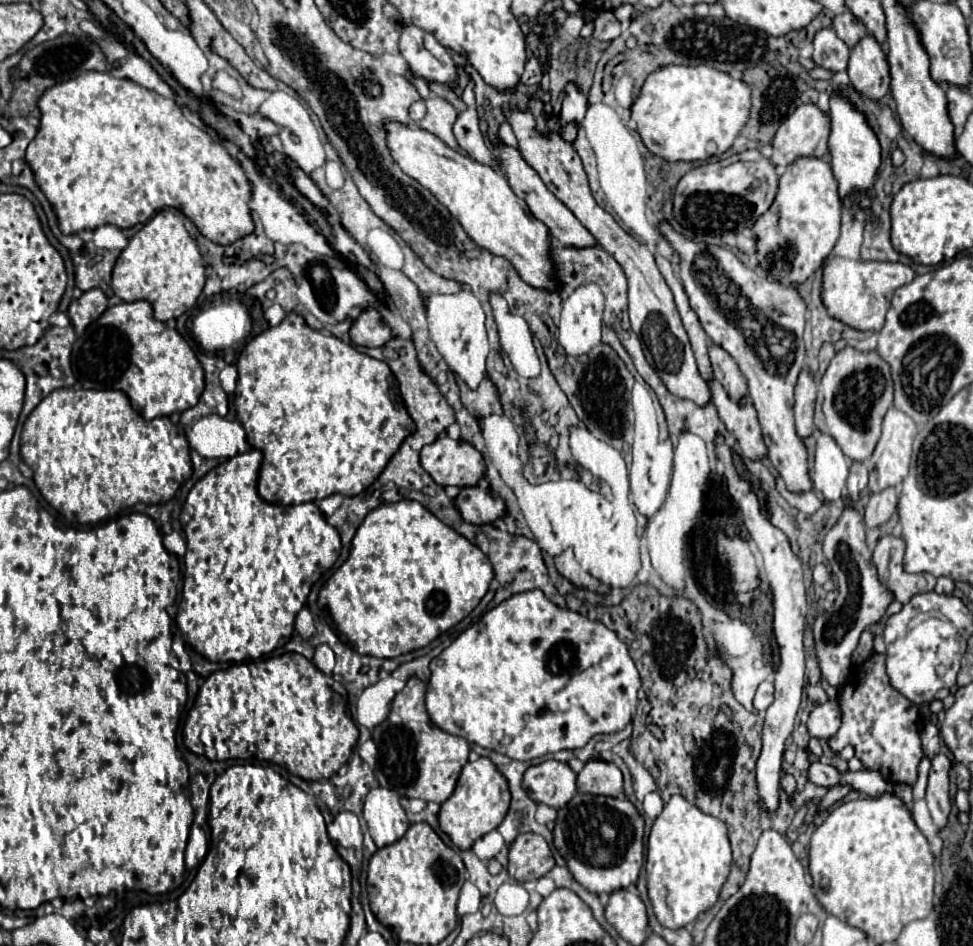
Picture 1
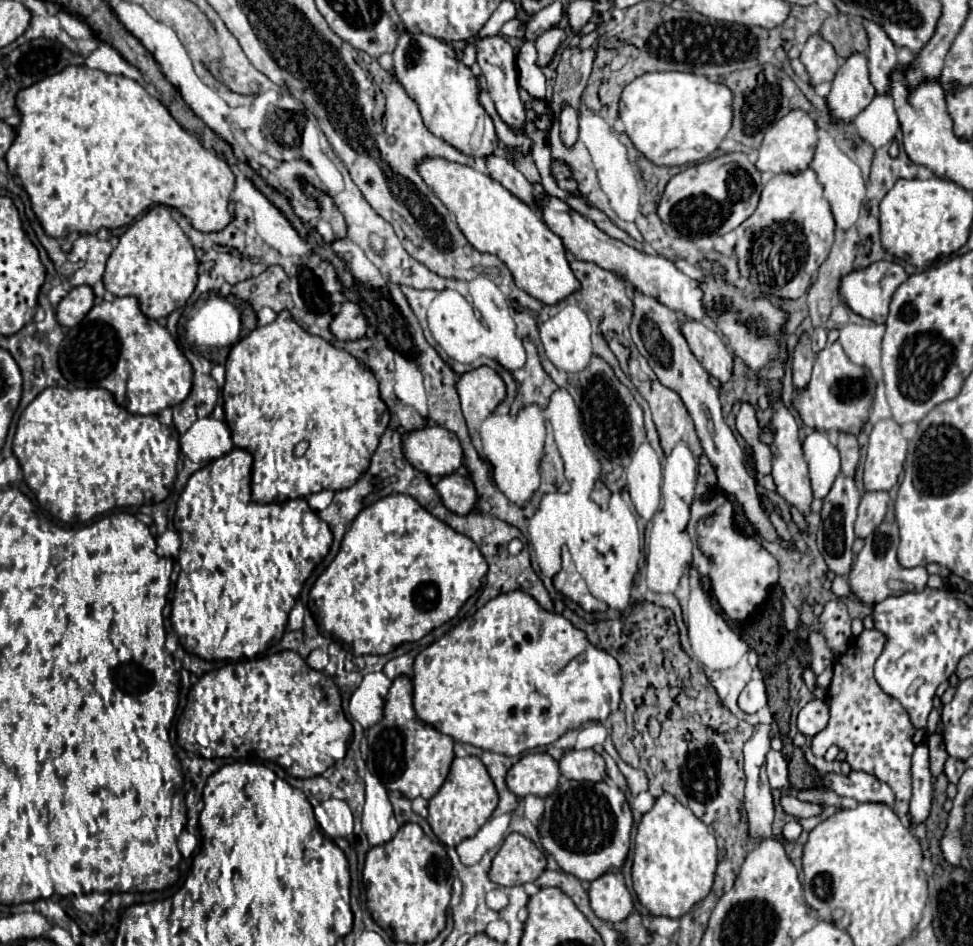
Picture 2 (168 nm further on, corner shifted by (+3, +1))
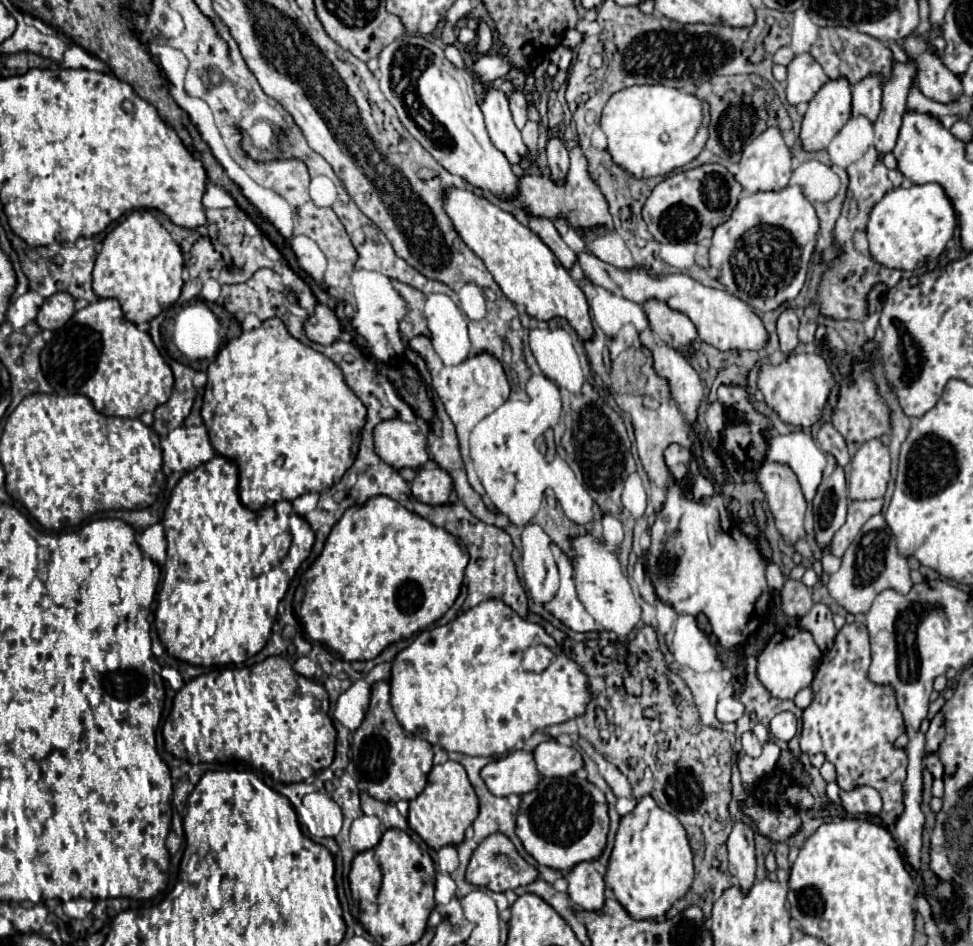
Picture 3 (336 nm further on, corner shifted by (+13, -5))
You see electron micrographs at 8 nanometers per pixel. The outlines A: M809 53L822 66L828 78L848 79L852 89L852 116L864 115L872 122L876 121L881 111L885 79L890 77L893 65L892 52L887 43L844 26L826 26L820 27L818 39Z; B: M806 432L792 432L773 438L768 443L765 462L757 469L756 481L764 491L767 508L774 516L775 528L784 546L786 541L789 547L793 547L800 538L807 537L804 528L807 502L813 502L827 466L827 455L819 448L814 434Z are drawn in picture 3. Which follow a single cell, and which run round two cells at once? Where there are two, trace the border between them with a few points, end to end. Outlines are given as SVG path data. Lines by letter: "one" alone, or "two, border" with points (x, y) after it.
A: two, border (885, 78), (880, 73), (874, 72), (851, 85)
B: two, border (765, 462), (777, 461), (780, 464), (786, 465), (796, 476), (802, 495), (807, 501)

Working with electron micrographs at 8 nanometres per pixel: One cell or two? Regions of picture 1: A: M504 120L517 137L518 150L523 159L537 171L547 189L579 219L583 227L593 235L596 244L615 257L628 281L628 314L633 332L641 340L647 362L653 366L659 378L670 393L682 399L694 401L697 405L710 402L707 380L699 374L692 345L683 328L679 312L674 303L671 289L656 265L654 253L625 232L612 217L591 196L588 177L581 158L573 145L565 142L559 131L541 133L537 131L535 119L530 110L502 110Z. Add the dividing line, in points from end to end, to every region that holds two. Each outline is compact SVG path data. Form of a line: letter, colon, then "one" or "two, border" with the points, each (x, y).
A: one

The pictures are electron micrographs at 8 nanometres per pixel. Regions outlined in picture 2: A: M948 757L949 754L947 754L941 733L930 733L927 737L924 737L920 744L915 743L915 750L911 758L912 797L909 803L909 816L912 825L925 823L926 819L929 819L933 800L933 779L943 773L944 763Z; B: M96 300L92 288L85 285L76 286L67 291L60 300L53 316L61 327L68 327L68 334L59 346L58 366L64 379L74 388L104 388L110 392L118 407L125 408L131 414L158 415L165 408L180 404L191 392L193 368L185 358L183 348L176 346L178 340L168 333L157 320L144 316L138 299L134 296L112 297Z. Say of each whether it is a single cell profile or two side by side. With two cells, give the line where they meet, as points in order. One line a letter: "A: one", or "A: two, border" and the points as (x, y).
A: two, border (927, 737), (928, 766), (933, 778)
B: two, border (97, 301), (78, 323), (70, 329)

